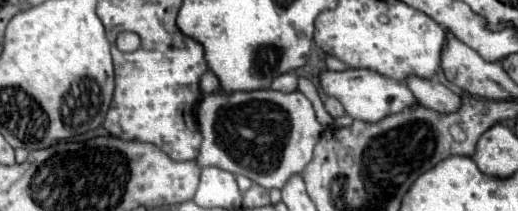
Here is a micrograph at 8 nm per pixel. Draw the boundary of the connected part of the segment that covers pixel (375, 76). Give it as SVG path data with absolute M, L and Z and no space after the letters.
M345 69L345 71L323 71L321 73L321 87L327 95L337 97L347 115L351 115L353 119L365 121L365 123L377 123L389 115L395 115L399 111L403 111L405 107L415 107L417 99L415 95L409 91L409 87L405 83L399 81L391 81L389 77L383 77L375 71L369 69Z

